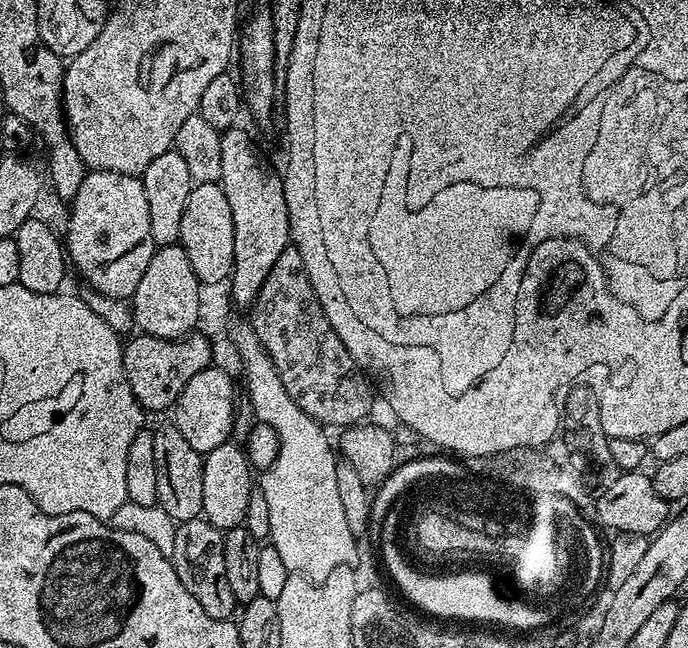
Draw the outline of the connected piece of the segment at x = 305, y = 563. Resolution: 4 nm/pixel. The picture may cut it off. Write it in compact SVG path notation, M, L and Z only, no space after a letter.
M233 315L228 321L228 328L233 342L232 347L238 350L243 364L242 378L246 380L248 386L247 401L251 405L255 419L272 426L278 434L280 443L277 461L264 470L258 480L258 488L266 496L267 507L270 510L270 518L266 522L270 544L278 550L278 555L288 567L289 573L305 576L307 580L317 582L325 580L330 570L355 561L356 544L358 544L358 537L350 532L350 525L346 522L346 510L342 508L342 501L338 498L336 477L338 456L334 451L333 441L331 444L327 436L329 433L322 425L314 418L310 418L310 414L306 414L306 410L302 410L302 406L298 406L294 398L290 398L270 354L266 354L258 334L252 328L251 319L247 315Z

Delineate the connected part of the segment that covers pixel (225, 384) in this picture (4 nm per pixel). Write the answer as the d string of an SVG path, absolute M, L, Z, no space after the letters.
M213 366L206 370L198 370L198 374L194 374L190 382L186 382L186 390L182 390L174 405L174 422L178 430L182 430L186 442L194 446L194 450L206 454L218 446L229 443L238 407L236 383L230 374Z

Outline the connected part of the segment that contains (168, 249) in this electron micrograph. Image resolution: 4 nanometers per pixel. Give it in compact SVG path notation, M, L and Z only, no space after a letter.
M181 244L157 247L150 258L150 266L146 266L142 274L142 282L138 282L138 290L130 297L135 327L141 333L167 340L189 335L200 323L200 288L200 279L194 274L194 266L190 266L190 258L186 258L186 250Z

